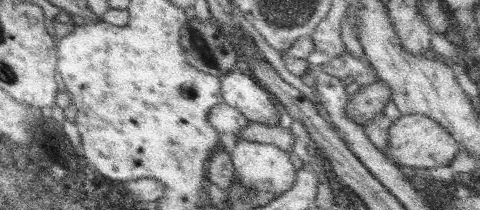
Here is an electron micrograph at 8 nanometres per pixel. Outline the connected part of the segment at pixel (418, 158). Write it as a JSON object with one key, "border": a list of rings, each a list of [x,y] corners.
{"border":[[[404,115],[388,129],[388,157],[405,170],[425,169],[450,165],[460,149],[457,142],[436,121],[425,115]]]}

